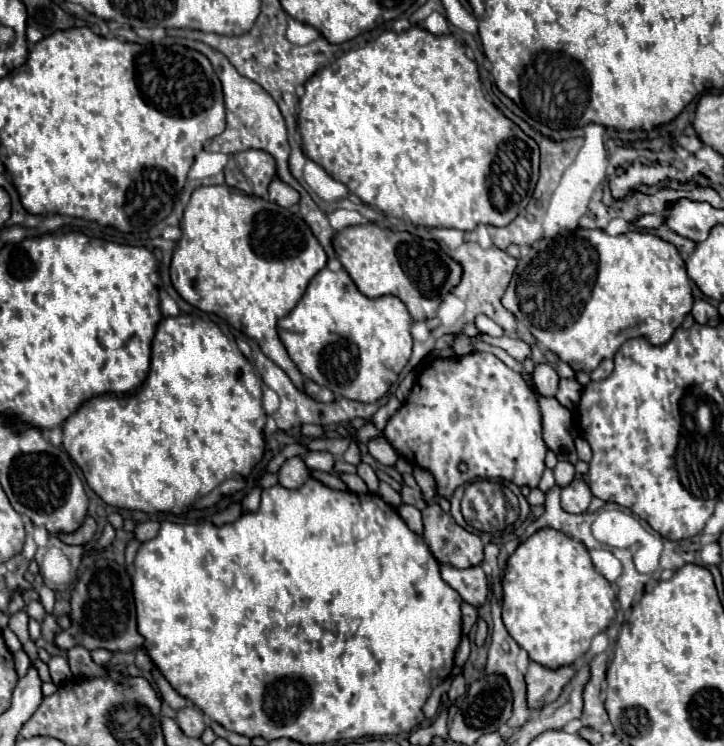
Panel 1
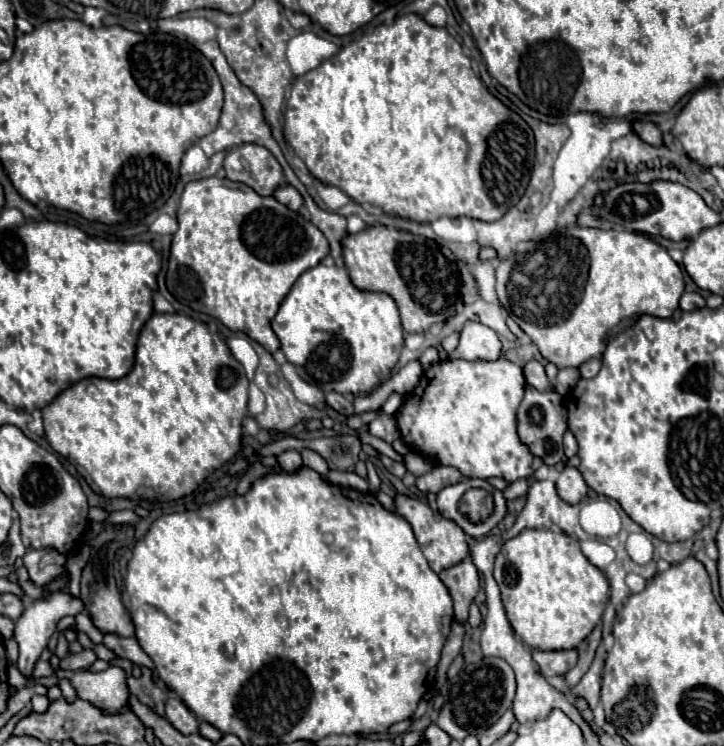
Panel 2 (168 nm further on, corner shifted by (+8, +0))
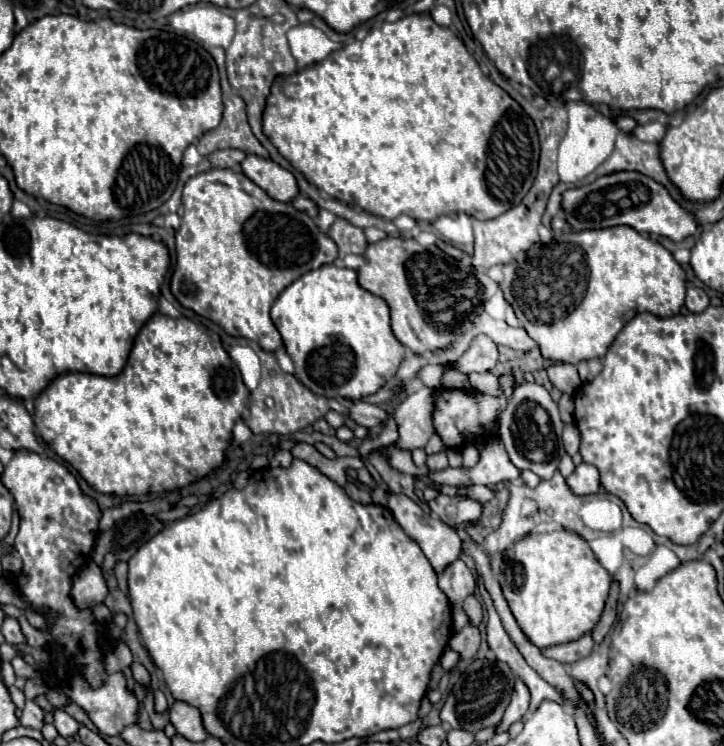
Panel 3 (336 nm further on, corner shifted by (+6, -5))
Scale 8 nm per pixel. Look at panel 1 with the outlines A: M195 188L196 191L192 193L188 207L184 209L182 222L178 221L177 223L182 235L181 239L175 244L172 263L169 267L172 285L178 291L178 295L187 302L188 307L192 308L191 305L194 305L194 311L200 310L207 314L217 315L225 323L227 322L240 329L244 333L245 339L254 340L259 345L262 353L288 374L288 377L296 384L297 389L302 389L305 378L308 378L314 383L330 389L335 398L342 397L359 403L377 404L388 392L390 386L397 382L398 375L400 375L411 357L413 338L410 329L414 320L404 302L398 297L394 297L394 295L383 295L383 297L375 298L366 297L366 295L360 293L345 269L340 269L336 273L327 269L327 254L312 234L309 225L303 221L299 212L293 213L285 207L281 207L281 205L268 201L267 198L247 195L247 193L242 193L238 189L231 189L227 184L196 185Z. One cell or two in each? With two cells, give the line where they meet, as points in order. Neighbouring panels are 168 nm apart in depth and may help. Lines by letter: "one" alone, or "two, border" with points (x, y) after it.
A: two, border (325, 268), (309, 281), (296, 304), (276, 324), (276, 332), (285, 351), (304, 378)

